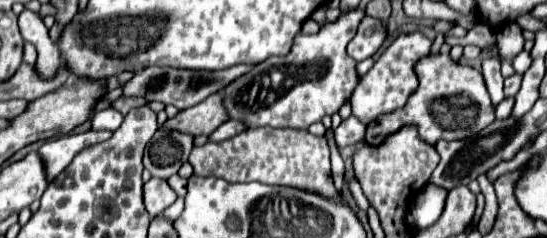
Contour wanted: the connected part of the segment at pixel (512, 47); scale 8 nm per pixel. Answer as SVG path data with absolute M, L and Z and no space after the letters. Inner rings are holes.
M516 22L504 24L496 36L498 36L498 54L500 54L500 62L502 62L502 76L508 78L514 74L512 58L518 52L522 52L522 48L524 48L524 36Z

